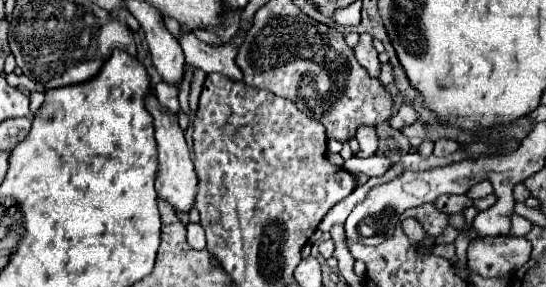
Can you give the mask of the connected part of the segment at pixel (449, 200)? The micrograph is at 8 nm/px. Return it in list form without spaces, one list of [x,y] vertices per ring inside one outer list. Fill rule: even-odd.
[[[441,195],[439,199],[435,199],[433,203],[441,213],[461,213],[463,209],[467,209],[471,205],[471,199],[467,195]]]

